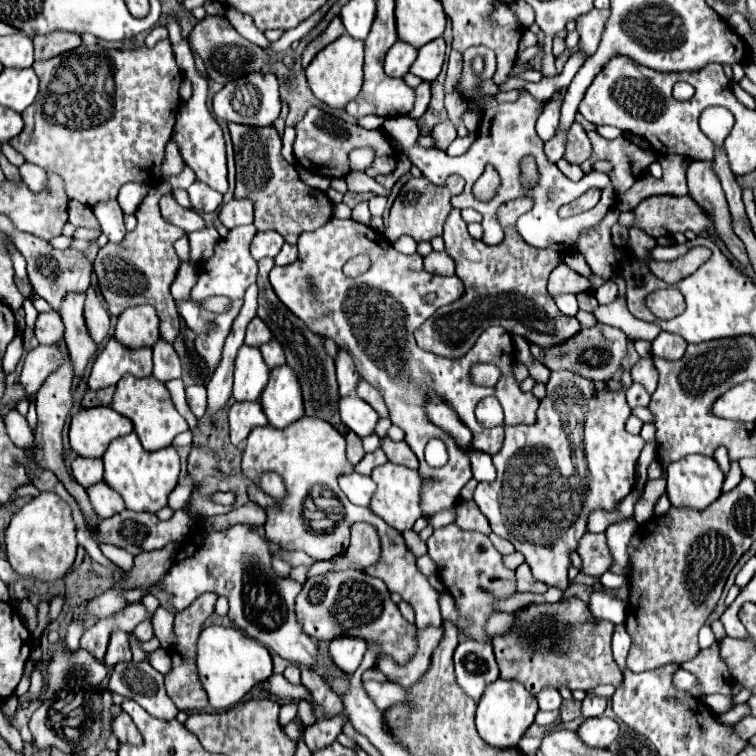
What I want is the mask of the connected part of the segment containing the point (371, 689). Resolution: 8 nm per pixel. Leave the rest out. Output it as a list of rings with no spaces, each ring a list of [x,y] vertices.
[[[362,681],[364,691],[368,697],[372,697],[374,705],[384,711],[396,703],[402,703],[406,699],[406,691],[400,685],[394,683],[380,683],[380,681]]]

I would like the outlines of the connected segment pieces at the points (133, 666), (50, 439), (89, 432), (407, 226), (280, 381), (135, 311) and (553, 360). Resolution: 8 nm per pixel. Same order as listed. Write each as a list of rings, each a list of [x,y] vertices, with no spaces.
[[[118,663],[110,673],[110,691],[142,705],[158,719],[174,719],[178,709],[168,701],[164,677],[150,663]]]
[[[70,363],[62,365],[56,373],[52,373],[46,383],[40,387],[38,395],[36,395],[36,411],[38,411],[38,427],[34,431],[34,437],[36,437],[36,461],[40,463],[40,451],[42,451],[42,465],[52,469],[56,473],[56,477],[66,485],[68,493],[80,503],[82,511],[84,511],[84,517],[90,519],[92,527],[96,529],[96,525],[100,523],[100,519],[96,517],[96,513],[92,511],[92,505],[88,501],[88,495],[86,495],[86,489],[80,487],[76,481],[70,479],[66,467],[64,467],[64,459],[62,459],[62,427],[64,427],[64,421],[72,409],[72,393],[70,393],[70,383],[72,383],[72,367]]]
[[[112,407],[82,409],[74,413],[70,421],[70,447],[80,457],[102,457],[112,439],[128,435],[128,433],[132,433],[132,421],[128,421],[126,417],[120,417],[120,413],[116,413]]]
[[[456,175],[448,177],[444,185],[432,185],[426,177],[412,177],[402,189],[400,195],[396,197],[390,217],[388,217],[388,227],[384,231],[384,237],[388,241],[396,241],[400,235],[410,235],[418,243],[420,241],[430,241],[442,233],[442,227],[428,227],[428,205],[450,205],[450,197],[458,195],[464,189],[464,181]]]
[[[288,365],[270,371],[270,381],[262,391],[262,411],[268,425],[276,429],[284,429],[304,415],[300,383]]]
[[[150,305],[130,307],[126,309],[116,323],[116,335],[114,335],[124,347],[128,349],[140,349],[140,347],[152,347],[158,339],[158,315]]]
[[[596,325],[592,329],[582,329],[582,339],[570,339],[562,345],[556,345],[552,349],[542,349],[538,345],[530,345],[530,353],[532,357],[546,365],[550,371],[560,371],[560,369],[568,369],[572,373],[578,373],[586,379],[598,379],[598,381],[606,381],[610,379],[618,367],[622,365],[622,359],[626,355],[626,343],[628,337],[610,325]]]

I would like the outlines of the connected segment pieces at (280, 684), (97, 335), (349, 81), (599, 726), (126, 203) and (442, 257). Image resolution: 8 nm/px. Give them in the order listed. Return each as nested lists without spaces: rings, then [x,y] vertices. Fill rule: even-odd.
[[[276,673],[264,683],[264,687],[278,697],[296,697],[296,699],[308,697],[308,691],[302,685],[292,685],[284,679],[284,675],[276,675]]]
[[[90,287],[86,291],[86,305],[84,305],[84,319],[86,319],[86,327],[90,331],[90,337],[100,343],[106,335],[108,335],[108,325],[110,325],[110,315],[102,303],[102,299],[98,297],[96,289]]]
[[[342,35],[338,41],[320,51],[306,67],[310,91],[332,109],[346,107],[346,103],[350,103],[362,89],[362,63],[364,63],[364,43],[348,35]]]
[[[610,717],[584,719],[584,723],[576,729],[576,735],[588,747],[604,749],[618,737],[618,723],[614,719],[610,719]]]
[[[128,183],[128,185],[124,185],[120,189],[120,193],[118,193],[118,203],[120,203],[122,211],[128,213],[128,215],[136,213],[136,209],[142,203],[142,199],[146,197],[146,193],[148,193],[146,185],[140,185],[140,183]]]
[[[432,251],[432,253],[426,257],[424,267],[426,267],[426,269],[432,269],[432,273],[454,275],[454,263],[452,263],[452,257],[450,257],[446,251],[442,251],[442,253]]]

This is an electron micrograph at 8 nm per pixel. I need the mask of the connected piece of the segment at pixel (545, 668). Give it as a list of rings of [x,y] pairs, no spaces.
[[[578,597],[564,599],[554,605],[530,605],[514,615],[516,615],[514,631],[506,637],[492,637],[492,647],[496,661],[500,665],[502,679],[522,683],[532,695],[536,695],[548,683],[554,687],[566,683],[570,689],[582,689],[582,691],[588,691],[600,683],[610,683],[614,687],[622,685],[622,671],[612,659],[612,649],[610,649],[614,625],[608,621],[592,621],[588,605]]]

